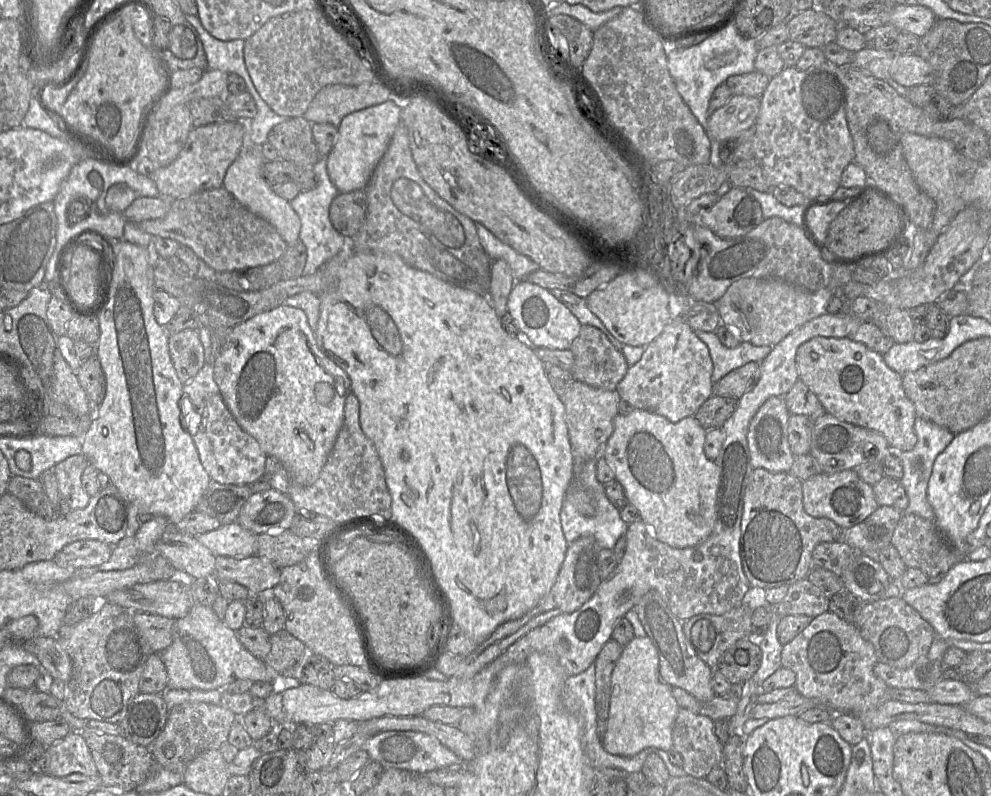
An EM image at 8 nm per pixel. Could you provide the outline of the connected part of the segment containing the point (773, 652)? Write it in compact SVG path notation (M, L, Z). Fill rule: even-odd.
M773 613L770 625L763 635L750 634L749 640L757 644L762 652L760 667L750 679L761 687L762 683L782 666L781 651L783 645L778 640L777 628L780 617Z

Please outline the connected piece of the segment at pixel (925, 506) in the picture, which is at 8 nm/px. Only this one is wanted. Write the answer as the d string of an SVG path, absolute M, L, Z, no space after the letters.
M916 417L914 424L917 435L917 443L912 450L898 452L898 457L903 467L901 483L907 493L909 505L903 514L914 514L926 520L935 522L935 514L927 499L929 479L933 470L933 464L937 456L942 453L955 437L948 429L929 422L921 417Z

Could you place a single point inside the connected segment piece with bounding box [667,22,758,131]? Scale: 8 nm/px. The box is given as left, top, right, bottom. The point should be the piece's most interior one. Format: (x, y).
(697, 71)

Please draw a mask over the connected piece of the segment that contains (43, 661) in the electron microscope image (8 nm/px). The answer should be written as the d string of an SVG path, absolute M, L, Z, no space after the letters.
M37 636L25 644L26 649L36 655L40 667L46 669L53 679L66 683L71 678L72 661L66 643L57 637Z

